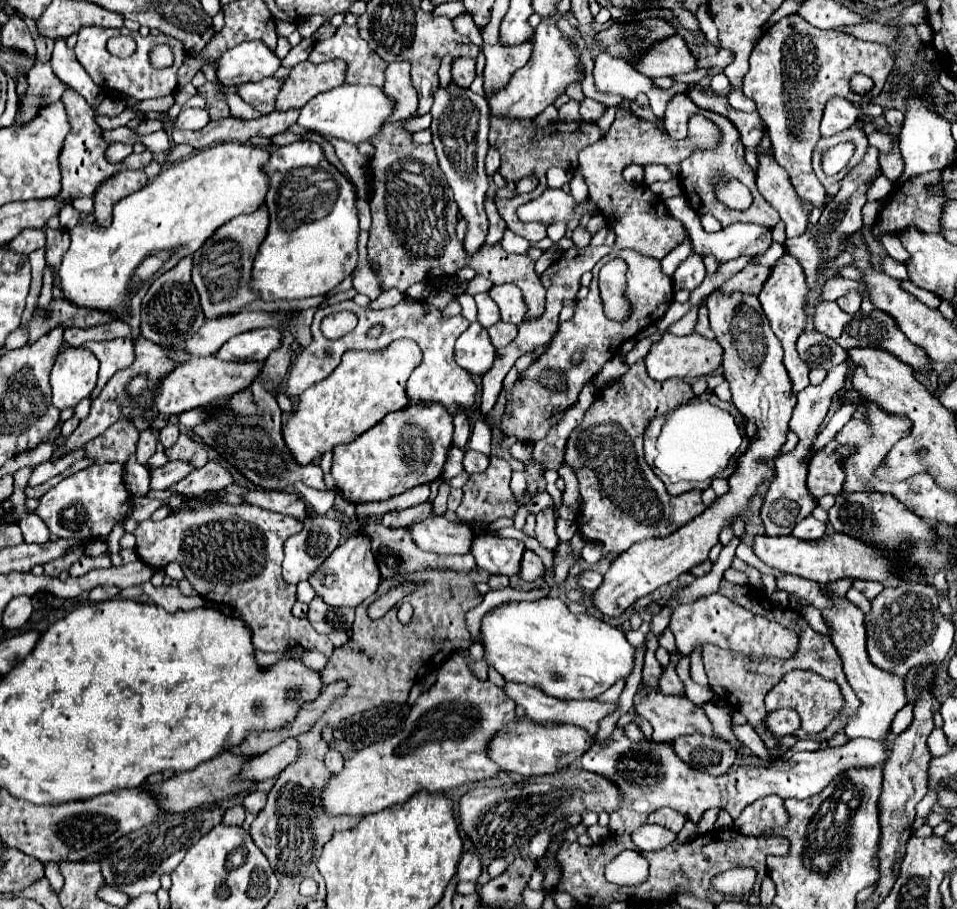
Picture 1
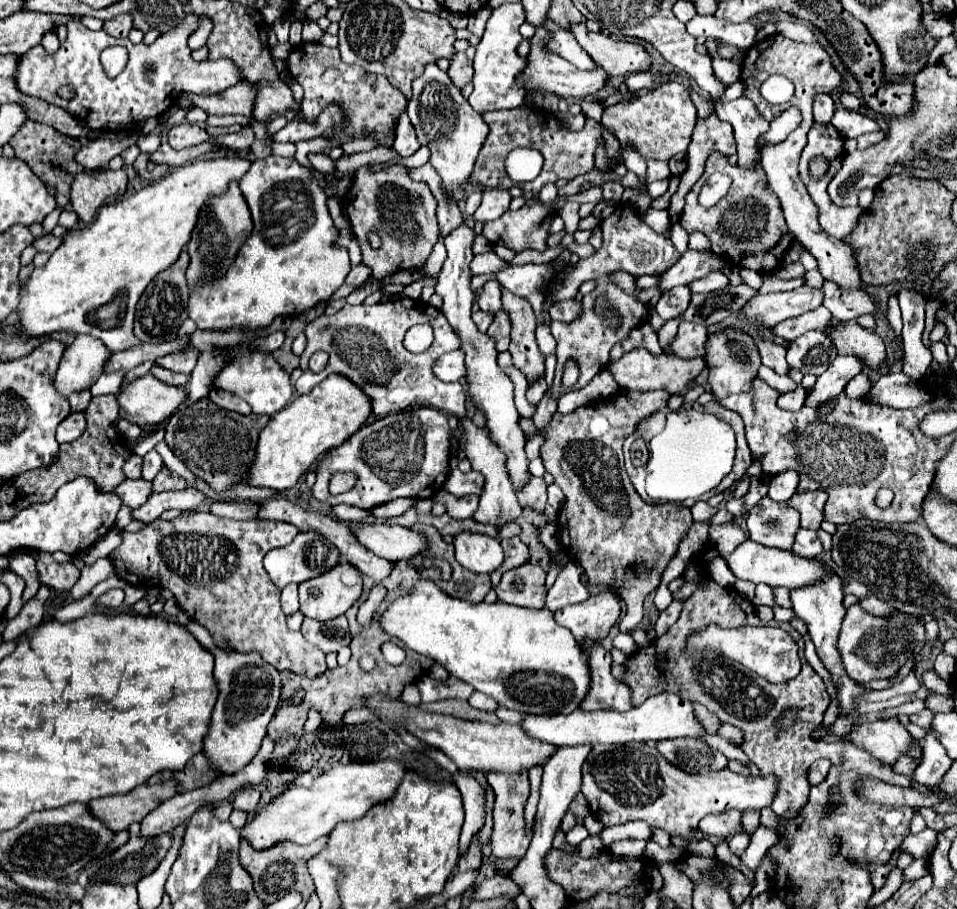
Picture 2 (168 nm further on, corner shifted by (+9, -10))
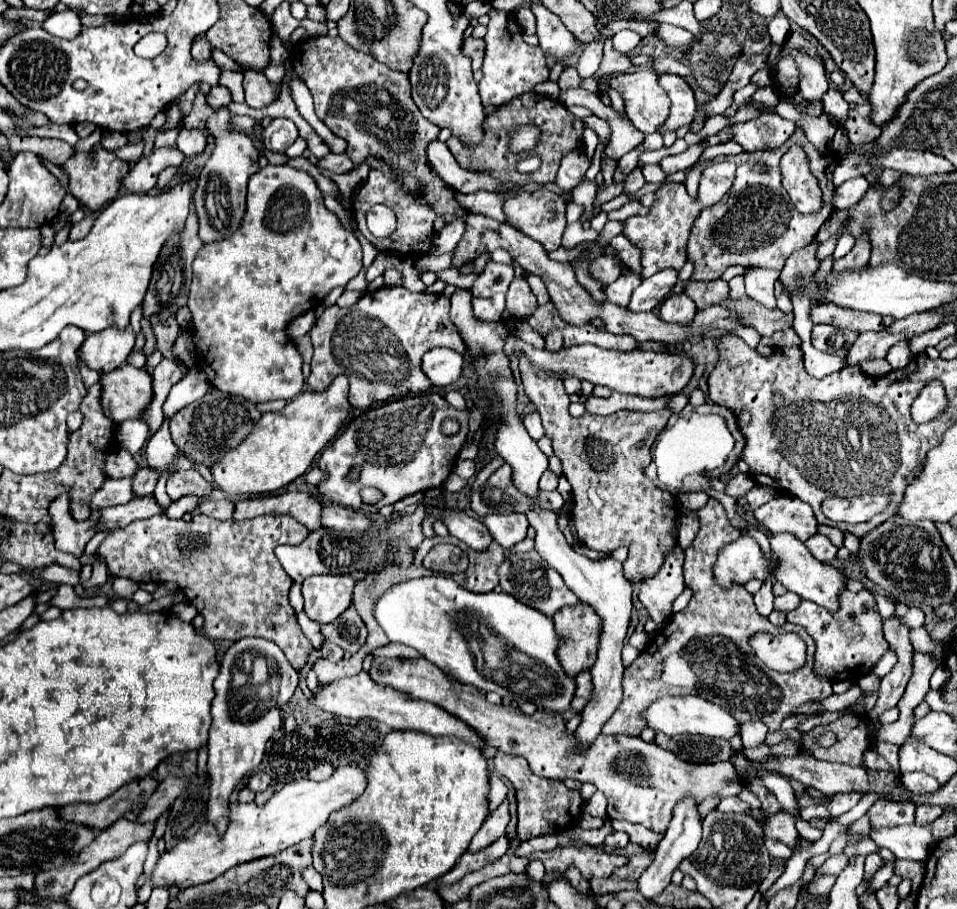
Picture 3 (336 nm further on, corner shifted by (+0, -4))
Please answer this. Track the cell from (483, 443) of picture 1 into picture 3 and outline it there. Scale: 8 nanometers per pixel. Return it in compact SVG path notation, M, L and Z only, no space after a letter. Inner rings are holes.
M459 459L453 471L455 471L459 477L463 477L463 479L471 479L471 477L475 475L475 463L473 463L473 461L469 461L469 459L467 459L467 461Z

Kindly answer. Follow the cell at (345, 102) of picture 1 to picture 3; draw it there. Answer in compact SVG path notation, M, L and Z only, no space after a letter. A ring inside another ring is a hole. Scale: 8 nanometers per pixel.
M273 119L269 127L265 127L263 131L263 139L265 139L265 147L269 151L279 151L285 153L285 149L295 143L295 139L299 137L299 129L291 119Z

